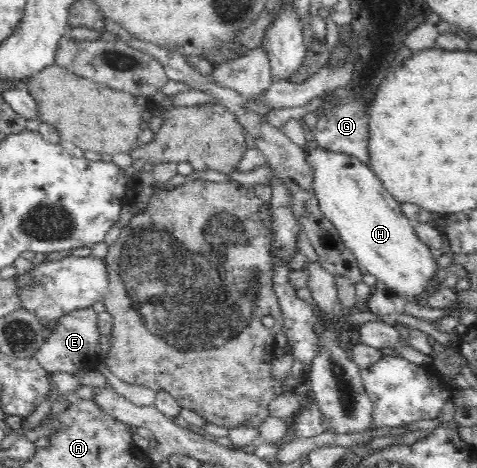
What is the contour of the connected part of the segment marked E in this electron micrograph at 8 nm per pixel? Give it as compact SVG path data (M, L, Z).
M92 307L70 311L62 317L58 317L58 323L56 323L56 327L53 327L52 334L36 351L34 357L51 374L56 372L74 373L80 367L92 366L98 360L96 347L99 344L100 336L98 314Z

